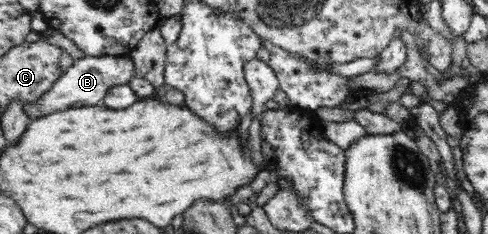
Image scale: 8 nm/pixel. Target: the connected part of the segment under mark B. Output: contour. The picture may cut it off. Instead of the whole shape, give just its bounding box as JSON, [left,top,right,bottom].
[22,56,133,121]

